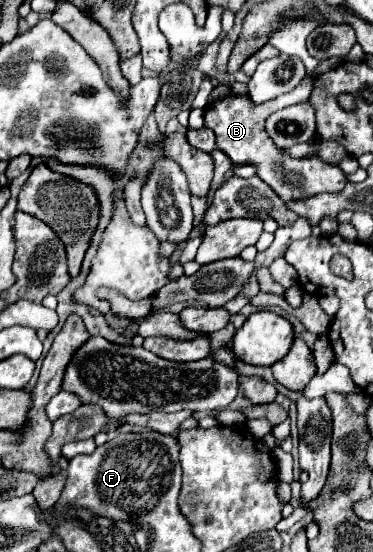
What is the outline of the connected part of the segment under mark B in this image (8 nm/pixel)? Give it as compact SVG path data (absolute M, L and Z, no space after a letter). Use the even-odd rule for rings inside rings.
M304 78L292 92L286 92L284 96L278 96L276 100L268 100L264 104L252 104L246 98L240 96L226 96L222 100L210 102L204 110L204 126L214 130L216 134L216 146L228 154L228 158L234 164L256 164L258 166L258 176L272 186L272 190L282 198L282 200L298 200L298 198L306 198L306 196L314 196L320 192L340 192L348 178L346 174L332 164L322 162L318 156L308 156L302 160L290 158L286 154L282 154L276 144L270 140L266 130L264 130L264 122L270 114L292 106L292 104L300 104L308 98L312 90L312 80Z

